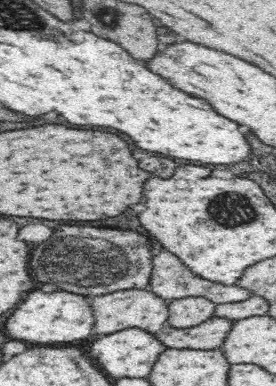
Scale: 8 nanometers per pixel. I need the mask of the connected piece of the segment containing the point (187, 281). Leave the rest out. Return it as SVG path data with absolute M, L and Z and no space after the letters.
M161 252L153 258L153 274L151 288L161 298L187 298L187 296L203 296L215 304L243 302L254 294L242 286L223 286L217 282L209 282L197 278L177 256L171 252Z

